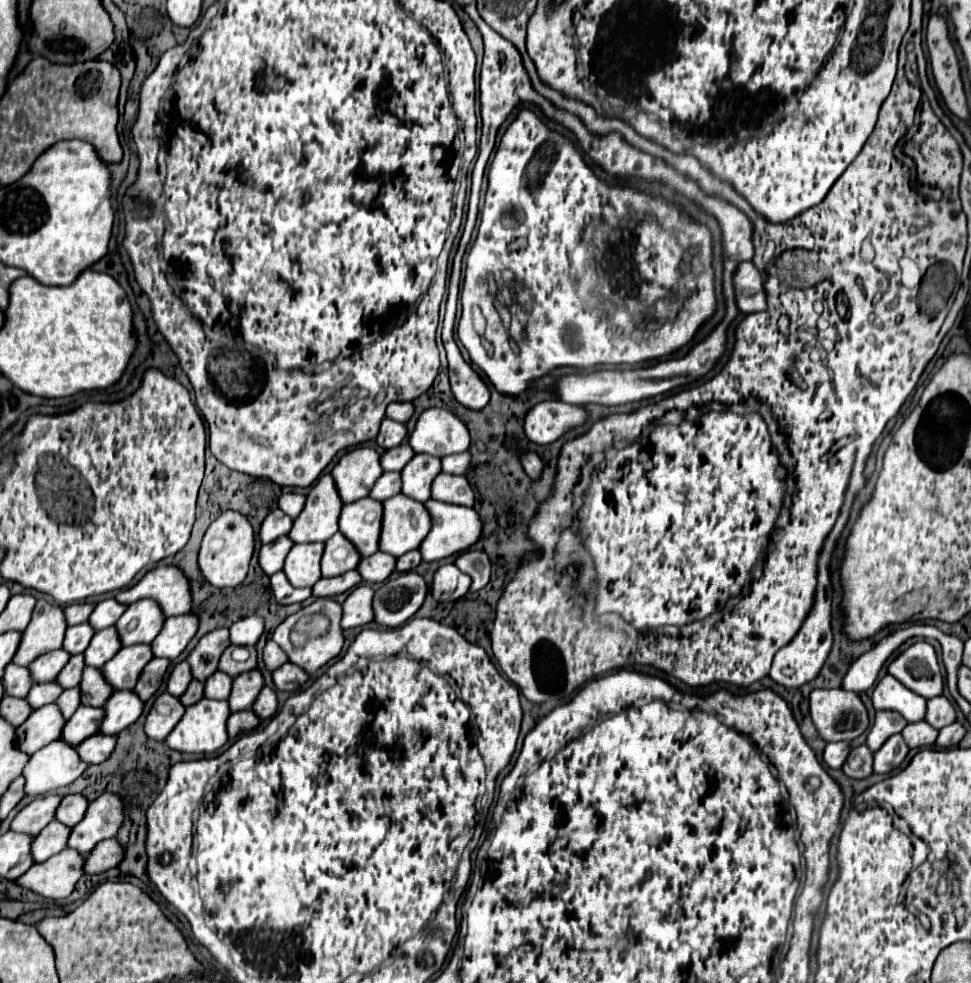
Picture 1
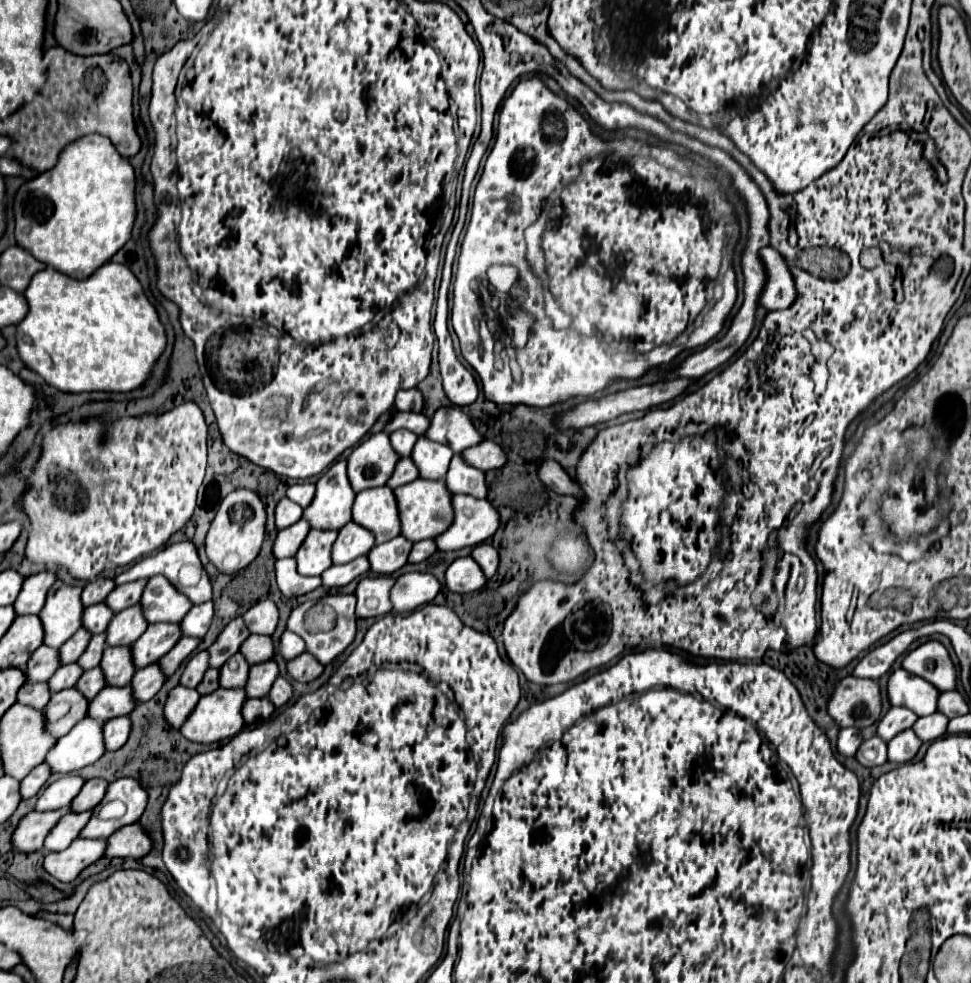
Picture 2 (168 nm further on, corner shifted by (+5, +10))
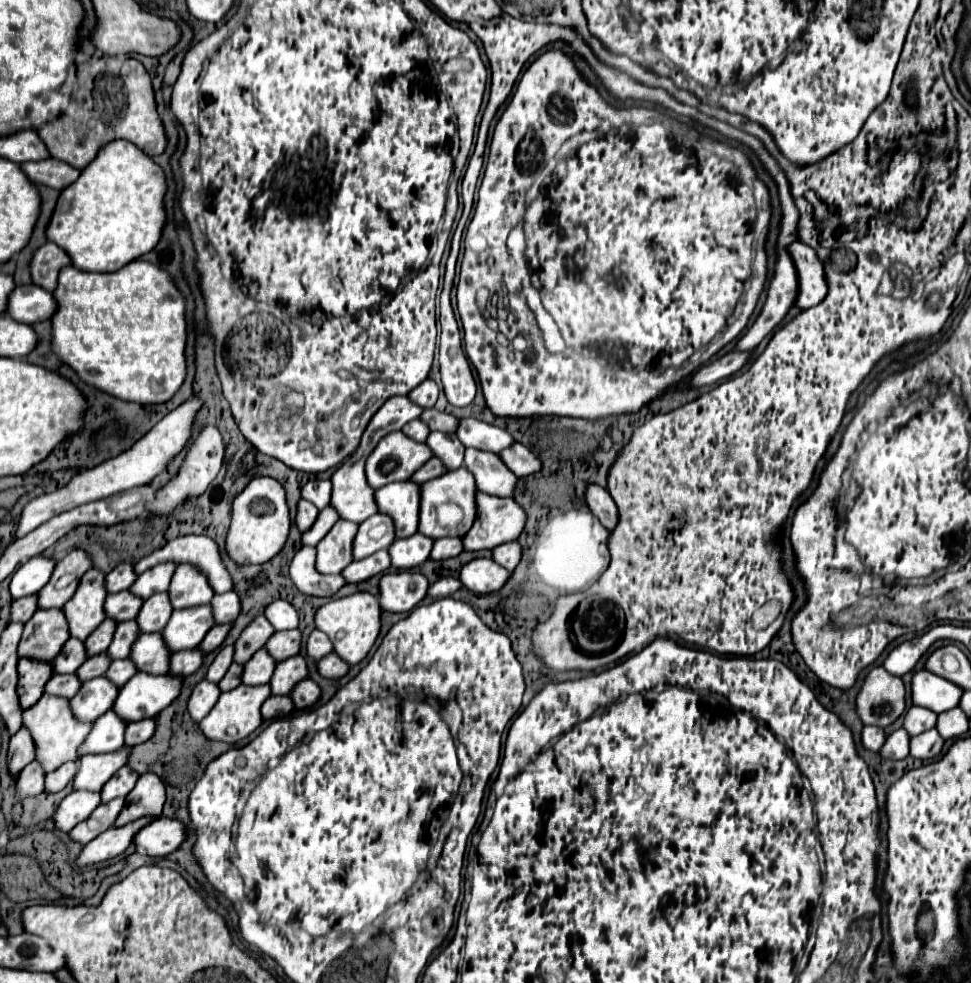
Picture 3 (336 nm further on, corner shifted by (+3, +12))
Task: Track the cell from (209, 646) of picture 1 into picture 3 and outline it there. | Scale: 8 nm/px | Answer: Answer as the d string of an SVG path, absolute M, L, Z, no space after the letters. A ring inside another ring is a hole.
M257 616L251 620L251 624L241 632L241 636L235 642L235 654L233 660L243 664L247 662L247 658L251 658L251 654L255 654L255 650L263 648L267 638L273 634L275 630L269 626L269 622L263 616Z

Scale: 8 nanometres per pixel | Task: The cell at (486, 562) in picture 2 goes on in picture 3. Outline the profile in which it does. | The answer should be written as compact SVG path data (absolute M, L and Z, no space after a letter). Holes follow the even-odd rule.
M517 542L501 544L501 546L493 548L491 552L493 552L491 558L493 558L499 566L503 566L503 568L507 568L507 570L513 570L513 568L519 564L519 560L521 560L521 546L519 546Z

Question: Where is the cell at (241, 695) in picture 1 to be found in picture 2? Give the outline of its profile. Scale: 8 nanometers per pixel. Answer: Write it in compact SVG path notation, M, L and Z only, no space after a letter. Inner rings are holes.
M275 660L255 664L249 672L249 682L245 686L245 692L249 698L265 698L269 694L269 688L279 676L279 666Z

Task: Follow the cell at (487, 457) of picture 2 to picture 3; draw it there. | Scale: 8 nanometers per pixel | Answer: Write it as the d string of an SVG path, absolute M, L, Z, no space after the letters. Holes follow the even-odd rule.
M511 444L507 450L499 452L499 458L505 462L507 468L517 470L517 476L527 476L533 474L533 470L539 470L541 462L535 458L535 452L525 448L523 444Z

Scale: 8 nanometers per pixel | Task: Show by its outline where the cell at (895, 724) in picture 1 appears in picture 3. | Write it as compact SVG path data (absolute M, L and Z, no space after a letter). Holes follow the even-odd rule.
M911 706L907 708L907 712L903 714L903 728L907 730L909 736L921 734L923 730L929 730L935 726L935 718L937 714L927 710L927 708L919 708L919 706Z

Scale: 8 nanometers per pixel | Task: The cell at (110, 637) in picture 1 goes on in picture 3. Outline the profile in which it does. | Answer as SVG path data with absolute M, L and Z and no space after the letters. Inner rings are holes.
M167 592L161 594L153 594L151 598L147 598L135 618L139 632L147 634L147 632L161 632L163 626L167 624L169 616L171 616L173 608L169 604Z

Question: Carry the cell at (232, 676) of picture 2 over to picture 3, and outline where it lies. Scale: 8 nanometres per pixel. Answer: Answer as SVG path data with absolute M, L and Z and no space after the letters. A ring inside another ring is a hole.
M261 648L257 650L249 662L243 664L243 676L241 682L247 686L267 684L271 680L271 670L275 668L275 660Z

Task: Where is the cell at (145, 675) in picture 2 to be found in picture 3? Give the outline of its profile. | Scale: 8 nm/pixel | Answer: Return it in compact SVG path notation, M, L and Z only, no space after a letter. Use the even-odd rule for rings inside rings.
M199 648L175 652L169 658L169 676L189 676L193 674L203 662L203 652Z

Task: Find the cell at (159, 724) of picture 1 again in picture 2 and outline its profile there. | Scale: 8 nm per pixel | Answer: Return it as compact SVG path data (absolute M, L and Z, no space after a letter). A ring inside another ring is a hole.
M177 686L169 692L167 704L165 704L165 718L173 728L181 728L181 724L185 724L185 720L189 718L189 712L193 712L193 708L197 706L197 700L201 698L201 694L195 688L187 688L187 686Z

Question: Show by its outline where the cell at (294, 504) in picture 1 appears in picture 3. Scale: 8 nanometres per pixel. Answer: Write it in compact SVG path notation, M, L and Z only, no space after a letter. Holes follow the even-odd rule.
M311 478L311 480L301 488L301 498L303 498L303 500L309 500L309 502L315 504L319 510L323 510L325 506L329 506L331 482L329 482L329 480L315 480L315 478Z

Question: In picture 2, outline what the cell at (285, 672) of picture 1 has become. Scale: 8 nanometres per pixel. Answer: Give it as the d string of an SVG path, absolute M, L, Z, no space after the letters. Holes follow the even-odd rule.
M305 652L305 654L297 656L297 658L293 658L287 664L287 670L299 682L313 682L313 680L317 680L323 674L325 666L321 666L321 662L315 656Z

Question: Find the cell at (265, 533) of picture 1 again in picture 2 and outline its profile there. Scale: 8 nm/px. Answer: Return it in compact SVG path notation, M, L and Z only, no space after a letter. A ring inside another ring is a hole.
M283 498L279 504L277 504L277 510L275 510L275 524L277 524L277 530L283 530L283 528L289 528L293 526L295 522L299 522L303 518L303 508L295 502L291 502L289 498Z

